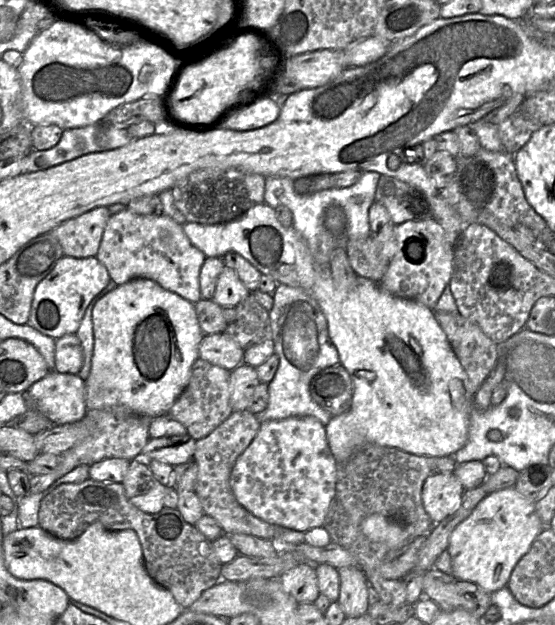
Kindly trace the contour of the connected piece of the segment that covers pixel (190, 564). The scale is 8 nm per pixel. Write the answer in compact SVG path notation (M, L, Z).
M90 478L80 483L63 483L47 493L41 500L37 526L56 538L73 540L94 522L101 523L108 530L134 530L142 547L147 573L158 585L169 590L183 609L188 609L205 590L221 581L222 564L214 553L212 541L200 533L194 525L186 522L177 508L164 506L155 514L141 511L128 500L122 483L97 481Z

